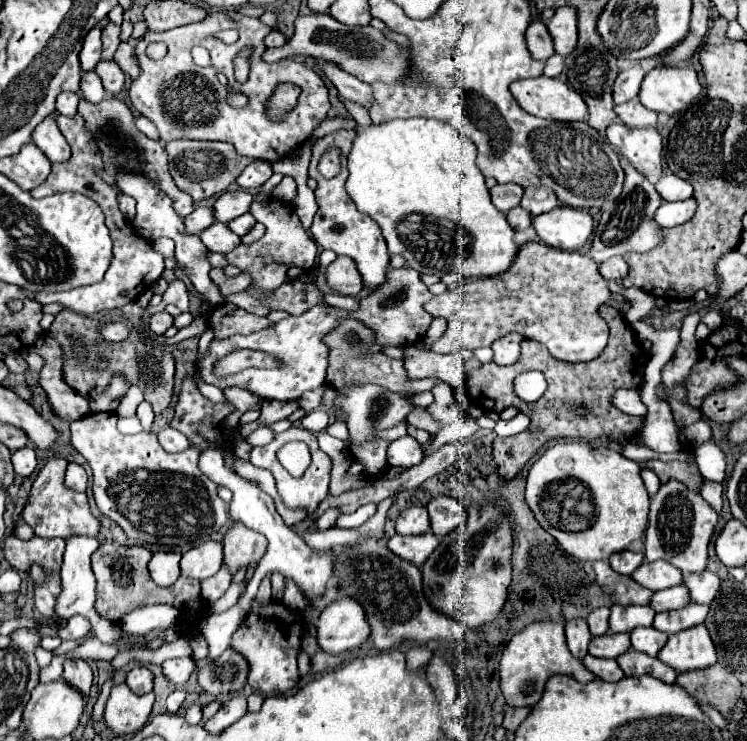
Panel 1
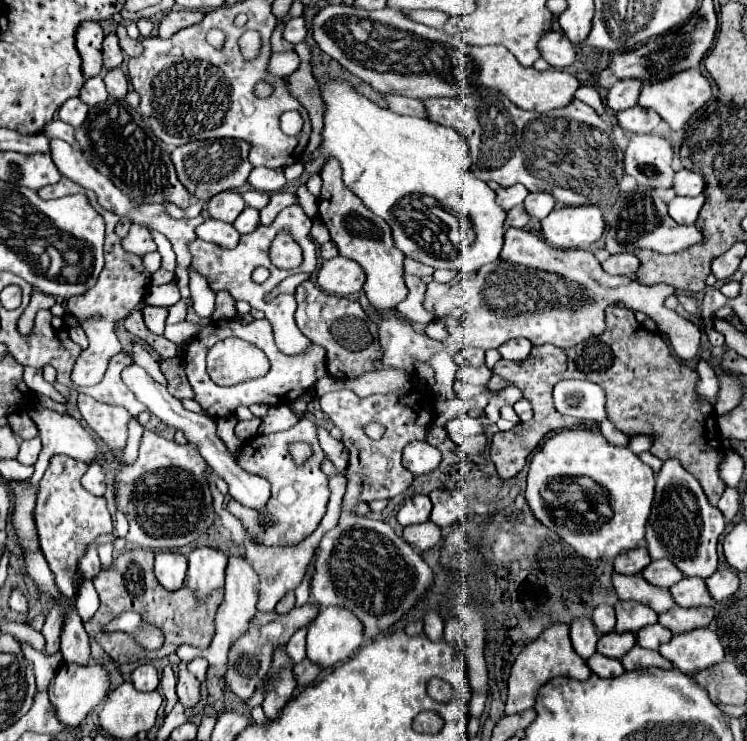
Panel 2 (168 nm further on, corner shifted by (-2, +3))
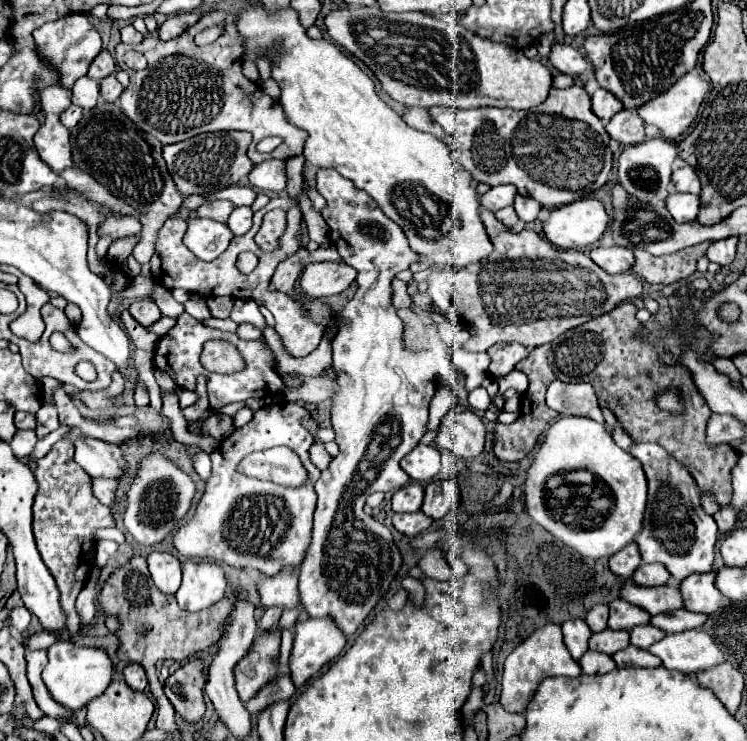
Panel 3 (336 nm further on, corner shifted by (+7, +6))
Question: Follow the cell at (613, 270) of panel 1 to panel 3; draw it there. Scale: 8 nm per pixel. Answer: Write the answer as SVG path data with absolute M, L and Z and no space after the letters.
M611 246L611 248L593 248L589 252L591 260L599 264L599 268L603 268L609 274L621 274L631 270L635 258L633 258L633 250L629 248L621 248L621 246Z

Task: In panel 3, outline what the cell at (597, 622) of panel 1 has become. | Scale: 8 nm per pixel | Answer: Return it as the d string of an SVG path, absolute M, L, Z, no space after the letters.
M593 606L593 608L587 612L587 616L585 616L591 632L601 632L601 630L605 630L605 628L607 628L607 616L609 616L609 608L607 608L607 606Z

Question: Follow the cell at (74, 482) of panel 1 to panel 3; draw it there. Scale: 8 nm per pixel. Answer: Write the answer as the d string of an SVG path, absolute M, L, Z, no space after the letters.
M93 478L91 480L91 488L95 498L105 504L105 506L113 506L115 504L115 490L117 490L117 482L109 480L109 478Z

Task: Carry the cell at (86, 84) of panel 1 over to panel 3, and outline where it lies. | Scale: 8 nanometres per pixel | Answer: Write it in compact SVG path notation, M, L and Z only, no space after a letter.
M89 76L79 78L71 88L71 102L83 110L93 108L97 104L97 98L99 98L99 82Z

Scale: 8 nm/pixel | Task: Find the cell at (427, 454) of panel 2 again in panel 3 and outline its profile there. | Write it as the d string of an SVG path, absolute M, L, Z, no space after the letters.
M417 444L407 456L405 460L401 460L401 468L409 474L411 480L415 482L423 482L423 480L431 480L439 468L441 468L441 456L439 450L435 446L427 446L427 444Z

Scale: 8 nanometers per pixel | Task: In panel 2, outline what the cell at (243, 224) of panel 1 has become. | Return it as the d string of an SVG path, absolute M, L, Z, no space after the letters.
M246 207L246 209L242 211L242 215L238 215L238 219L234 221L236 231L242 233L242 235L256 231L258 225L260 225L260 215L258 215L256 209L250 209L250 207Z

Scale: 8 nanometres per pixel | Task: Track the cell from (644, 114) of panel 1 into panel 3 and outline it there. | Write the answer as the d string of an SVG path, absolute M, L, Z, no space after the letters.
M623 108L621 112L617 112L607 122L605 128L607 128L611 138L615 138L617 142L621 142L625 146L637 144L637 142L641 142L645 138L645 122L631 108Z

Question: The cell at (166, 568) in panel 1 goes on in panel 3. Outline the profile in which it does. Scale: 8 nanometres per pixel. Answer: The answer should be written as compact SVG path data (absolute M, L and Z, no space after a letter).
M151 552L147 556L149 572L155 586L163 594L175 594L181 584L181 562L167 552Z

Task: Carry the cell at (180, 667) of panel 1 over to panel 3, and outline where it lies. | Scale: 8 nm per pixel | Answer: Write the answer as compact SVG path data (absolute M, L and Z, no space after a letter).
M199 660L181 666L165 680L165 694L171 700L175 712L183 720L197 722L203 716L205 712L203 686L205 686L205 676L201 672Z

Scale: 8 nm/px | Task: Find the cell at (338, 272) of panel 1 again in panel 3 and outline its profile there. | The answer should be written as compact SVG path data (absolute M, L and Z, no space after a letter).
M315 262L303 270L299 284L309 298L329 298L347 290L355 276L357 272L343 262Z

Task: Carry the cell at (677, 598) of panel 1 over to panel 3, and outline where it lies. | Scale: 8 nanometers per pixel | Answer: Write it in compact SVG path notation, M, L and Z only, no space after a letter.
M715 572L691 574L685 580L681 580L679 590L683 596L685 608L689 608L691 612L713 614L731 604L729 598L725 598L725 596L721 596L721 592L717 592L713 578L715 578Z

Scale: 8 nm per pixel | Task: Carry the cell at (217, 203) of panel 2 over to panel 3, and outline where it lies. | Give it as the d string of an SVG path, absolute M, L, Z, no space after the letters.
M209 200L197 208L197 216L199 218L211 218L217 222L227 222L233 208L235 206L229 200Z

